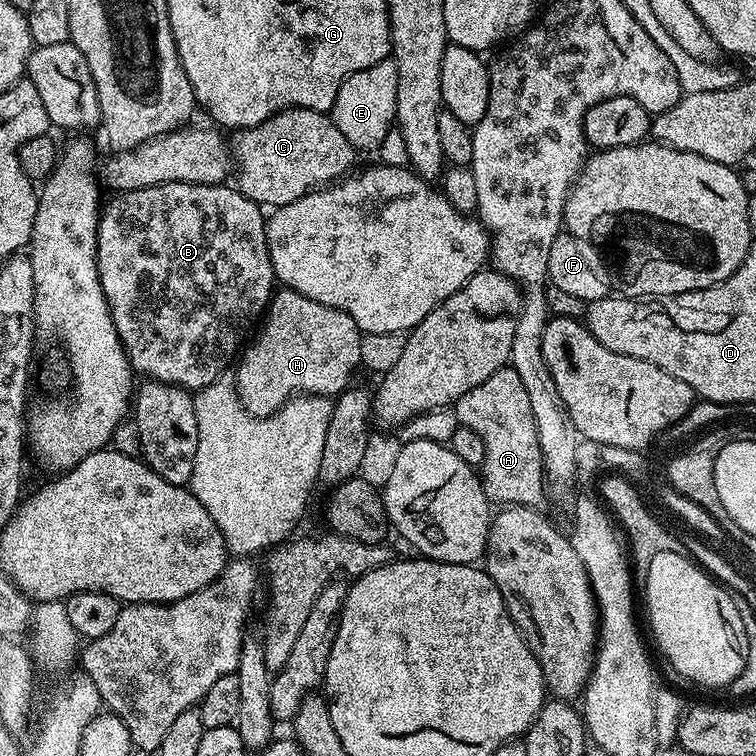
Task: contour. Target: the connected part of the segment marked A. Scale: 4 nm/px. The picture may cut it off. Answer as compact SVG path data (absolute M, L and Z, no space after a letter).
M510 366L490 374L486 382L474 386L454 405L457 421L474 430L484 443L482 483L489 501L500 506L536 506L546 492L544 460L536 437L530 398L522 387L522 378Z

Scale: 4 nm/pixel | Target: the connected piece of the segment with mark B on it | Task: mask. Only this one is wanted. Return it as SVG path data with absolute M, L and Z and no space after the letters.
M227 183L161 186L155 189L154 194L120 194L112 199L116 200L109 204L107 201L100 213L96 235L96 265L102 294L106 296L106 302L110 306L110 314L114 318L114 326L118 330L118 338L124 347L129 366L137 377L157 380L163 384L177 384L179 388L199 390L210 386L225 375L224 367L228 363L231 365L234 357L241 351L240 339L243 338L244 331L248 327L251 329L263 317L277 283L266 242L266 216L265 213L260 213L263 212L261 205L255 204L250 198L243 196L239 188Z

